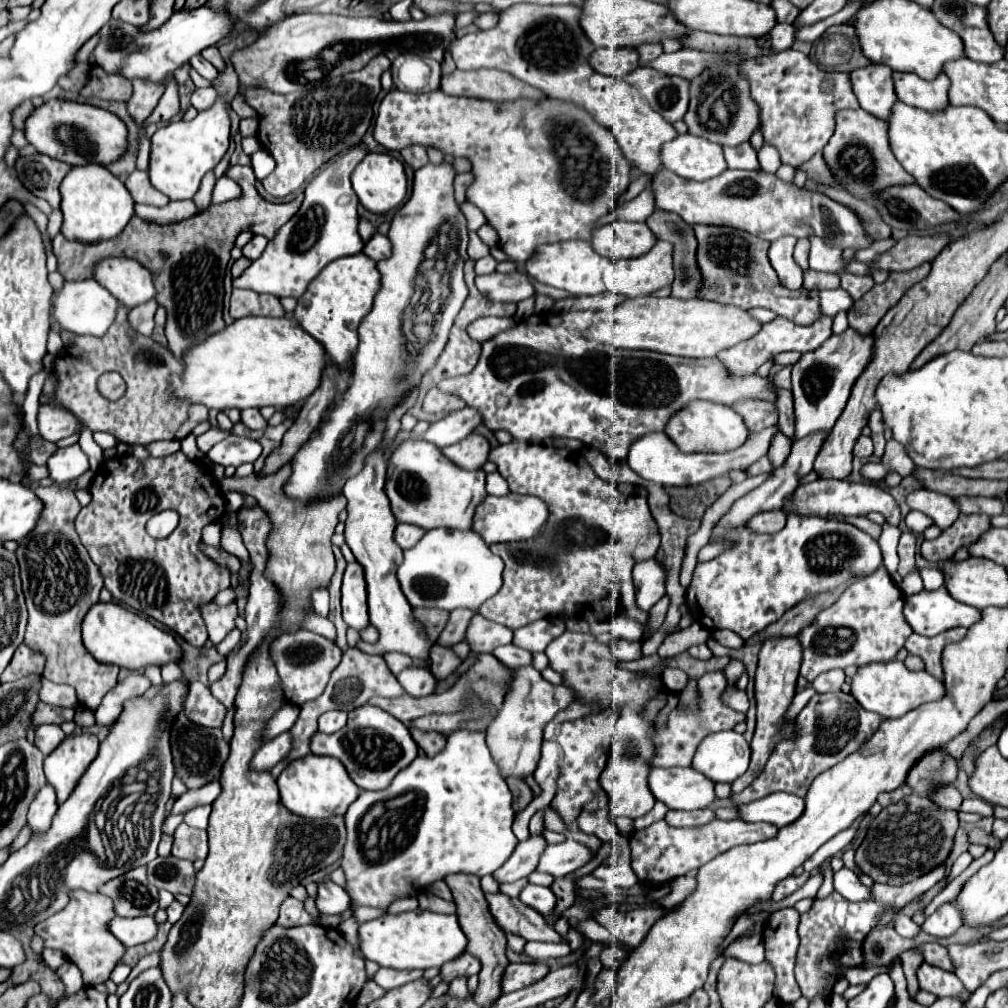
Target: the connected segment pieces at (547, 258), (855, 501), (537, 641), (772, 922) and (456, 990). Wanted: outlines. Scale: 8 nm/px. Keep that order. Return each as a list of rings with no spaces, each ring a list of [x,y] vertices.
[[[563,241],[553,245],[541,245],[525,263],[525,271],[539,283],[565,289],[571,295],[599,295],[603,287],[603,269],[609,263],[607,257],[593,251],[589,241]]]
[[[817,479],[811,483],[801,483],[793,495],[787,497],[787,501],[781,507],[785,511],[785,515],[789,513],[801,513],[805,517],[857,517],[857,515],[867,515],[871,511],[879,511],[881,515],[885,515],[889,525],[899,525],[901,515],[899,515],[899,507],[895,503],[895,499],[889,495],[889,491],[885,491],[879,485],[873,483],[855,483],[855,481],[835,481],[835,479]]]
[[[559,617],[539,619],[521,629],[515,629],[513,643],[531,653],[539,653],[539,651],[545,651],[547,645],[553,639],[557,639],[561,633],[565,633],[565,623]]]
[[[781,909],[775,911],[765,927],[763,927],[763,943],[765,943],[765,959],[775,967],[775,993],[781,1001],[797,1001],[801,997],[801,989],[795,981],[793,967],[799,949],[799,911],[797,909]]]
[[[461,977],[461,979],[455,979],[455,981],[451,981],[451,985],[449,985],[449,991],[447,991],[445,995],[449,995],[449,997],[455,997],[457,1001],[469,999],[469,997],[471,997],[471,993],[469,993],[469,989],[467,989],[467,979],[465,979],[465,977]]]

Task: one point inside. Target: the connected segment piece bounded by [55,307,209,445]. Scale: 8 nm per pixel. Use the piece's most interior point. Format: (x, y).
(142, 415)

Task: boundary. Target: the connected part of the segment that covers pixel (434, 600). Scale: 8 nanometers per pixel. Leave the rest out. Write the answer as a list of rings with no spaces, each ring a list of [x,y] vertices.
[[[431,529],[419,543],[403,553],[397,579],[413,607],[435,607],[453,611],[457,607],[479,609],[501,589],[503,561],[489,551],[489,545],[475,531]]]

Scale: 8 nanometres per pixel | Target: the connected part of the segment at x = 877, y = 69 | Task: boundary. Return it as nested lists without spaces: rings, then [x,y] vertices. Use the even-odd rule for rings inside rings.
[[[877,63],[851,71],[851,83],[859,105],[879,119],[887,119],[891,115],[893,105],[899,101],[899,97],[895,97],[891,73],[893,69],[887,69],[887,65]]]

